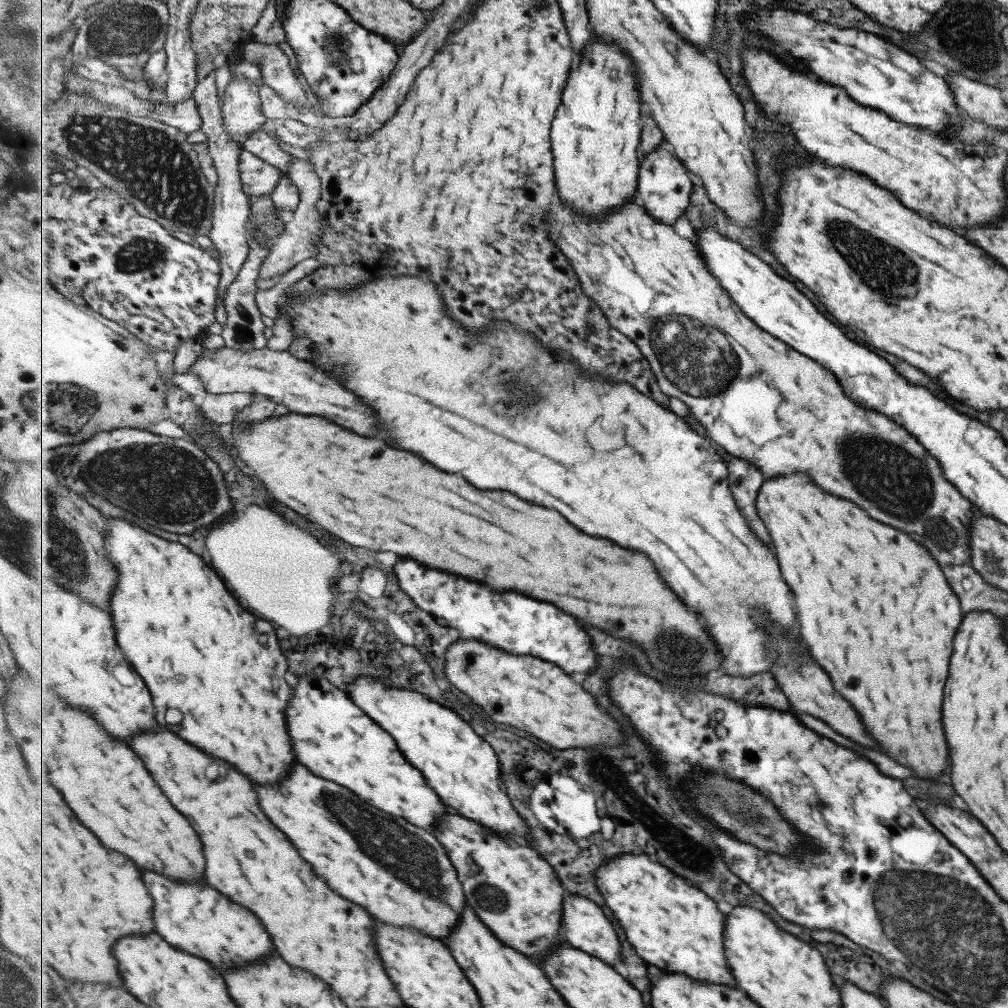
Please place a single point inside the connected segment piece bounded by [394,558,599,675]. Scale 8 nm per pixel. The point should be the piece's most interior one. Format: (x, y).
(510, 621)

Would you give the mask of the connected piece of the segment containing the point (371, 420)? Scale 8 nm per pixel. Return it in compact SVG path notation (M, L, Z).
M225 345L219 349L202 351L188 372L201 378L207 393L263 394L276 403L288 406L292 413L327 416L363 436L375 436L373 426L377 422L377 416L373 414L373 410L367 408L355 392L343 388L343 384L321 372L313 362L299 359L289 350L279 351L265 347L243 351Z

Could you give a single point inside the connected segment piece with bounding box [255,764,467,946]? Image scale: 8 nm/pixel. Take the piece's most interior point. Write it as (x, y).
(335, 839)

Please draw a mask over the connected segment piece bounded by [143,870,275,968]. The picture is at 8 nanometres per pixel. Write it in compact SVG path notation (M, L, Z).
M145 870L143 880L149 884L151 896L155 896L155 930L177 948L195 952L197 956L211 960L215 966L227 968L247 964L247 960L251 962L253 958L265 958L275 950L261 920L249 908L229 900L215 888L213 892L205 892L205 878L197 882L175 882L153 870Z

